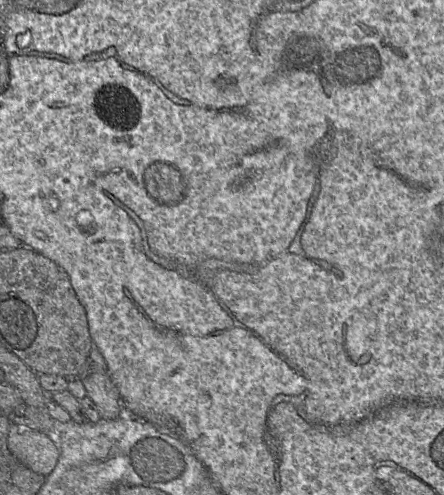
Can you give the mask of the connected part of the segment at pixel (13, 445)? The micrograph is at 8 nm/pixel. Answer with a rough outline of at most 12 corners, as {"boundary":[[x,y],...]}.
{"boundary":[[11,423],[7,445],[48,476],[59,450],[45,433]]}

